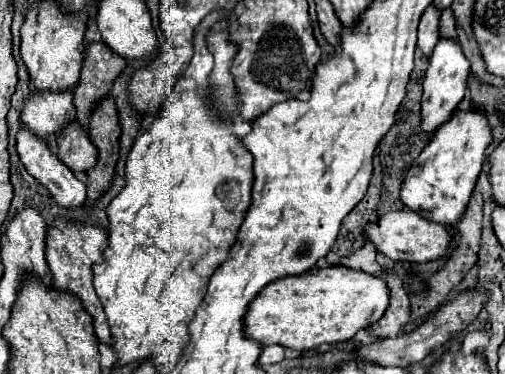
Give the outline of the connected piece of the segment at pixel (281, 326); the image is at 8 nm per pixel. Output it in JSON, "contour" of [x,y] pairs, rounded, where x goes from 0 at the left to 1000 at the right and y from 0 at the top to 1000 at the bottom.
{"contour":[[[646,711],[646,717],[614,717],[606,733],[594,733],[586,743],[558,743],[550,754],[539,754],[527,765],[515,791],[495,813],[495,829],[487,840],[487,898],[499,898],[515,920],[554,920],[582,936],[618,936],[634,920],[677,920],[697,909],[709,882],[733,877],[745,866],[772,813],[772,775],[764,754],[752,738],[713,727],[689,711]]]}

